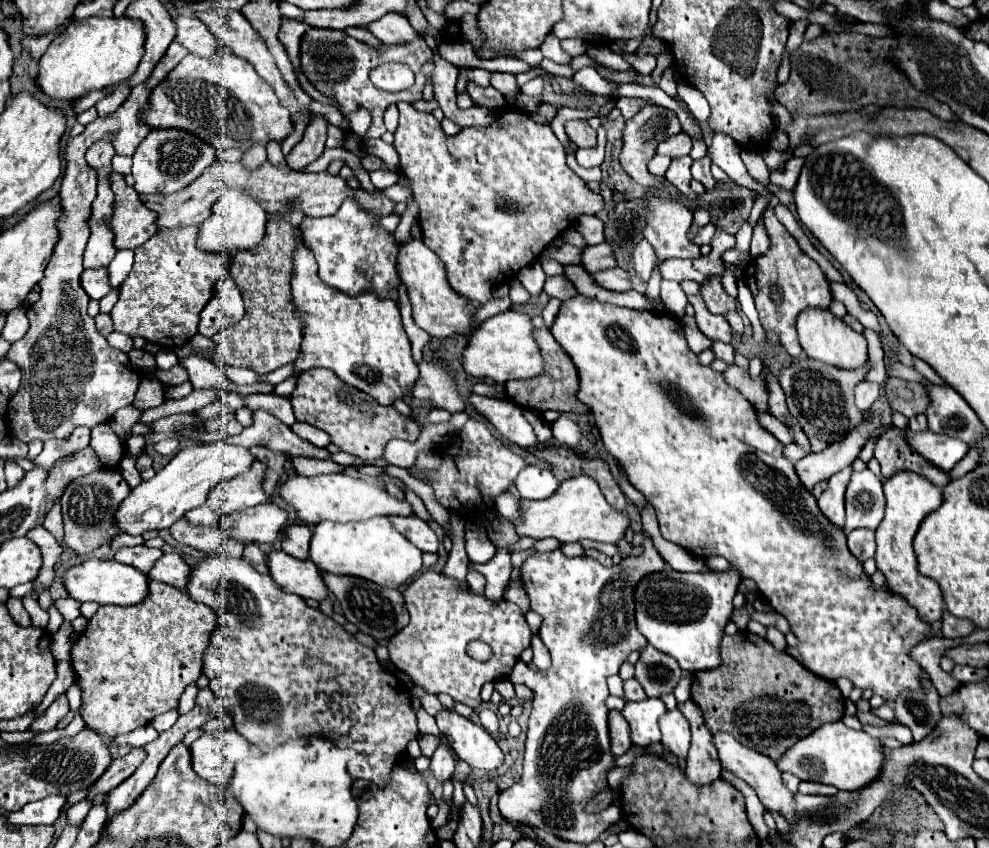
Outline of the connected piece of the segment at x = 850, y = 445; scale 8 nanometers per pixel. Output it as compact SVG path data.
M872 413L868 419L864 419L856 429L852 429L848 435L844 435L840 441L828 445L820 453L810 453L804 459L796 461L796 471L802 483L812 489L814 483L830 479L840 469L852 465L852 461L858 457L866 441L886 425L882 423L878 413Z

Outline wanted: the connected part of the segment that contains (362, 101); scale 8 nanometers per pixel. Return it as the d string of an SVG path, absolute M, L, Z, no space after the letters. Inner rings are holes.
M308 29L306 35L302 37L302 45L300 45L300 59L302 59L304 75L322 95L326 95L326 97L330 97L338 103L346 123L350 123L350 119L348 119L350 111L356 111L360 107L366 107L372 113L372 125L364 135L366 139L381 138L386 133L382 115L390 105L402 101L414 103L414 101L422 99L422 89L424 89L424 83L426 83L426 77L422 75L420 67L426 61L432 61L432 57L434 57L432 49L428 49L428 45L422 43L422 39L408 43L408 45L388 45L380 53L378 49L352 39L344 31L334 31L334 29ZM388 61L408 65L416 75L416 85L412 89L406 89L406 91L400 91L400 93L386 93L386 91L376 89L370 83L368 75L374 67L378 67L380 63L388 63Z

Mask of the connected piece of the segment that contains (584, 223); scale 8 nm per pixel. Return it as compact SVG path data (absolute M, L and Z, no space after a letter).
M582 215L578 219L578 231L584 235L588 245L598 245L604 239L604 221L600 221L596 215Z

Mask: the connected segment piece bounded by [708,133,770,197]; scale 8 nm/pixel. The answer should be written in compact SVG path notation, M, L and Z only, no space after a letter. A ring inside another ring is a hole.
M716 133L712 145L708 147L708 155L732 181L738 181L740 185L756 192L759 197L770 193L766 186L756 182L748 175L742 159L740 159L740 147L738 147L738 143L734 143L734 139L730 135Z

